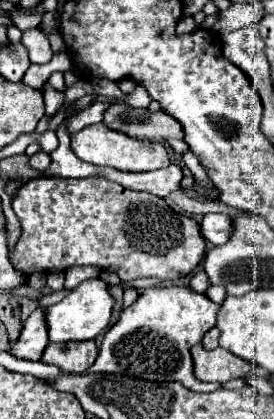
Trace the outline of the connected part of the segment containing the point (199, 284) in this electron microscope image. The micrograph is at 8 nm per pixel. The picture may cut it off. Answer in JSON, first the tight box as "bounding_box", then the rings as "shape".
{"bounding_box":[190,272,210,292],"shape":[[[196,272],[194,274],[194,278],[190,280],[190,290],[194,290],[194,292],[206,292],[206,288],[210,286],[210,282],[208,282],[208,276],[204,274],[204,272]]]}

